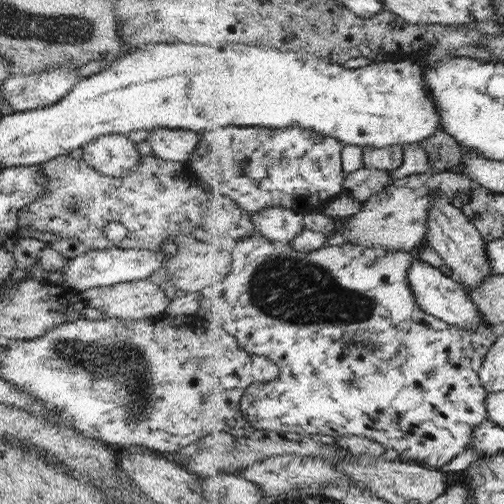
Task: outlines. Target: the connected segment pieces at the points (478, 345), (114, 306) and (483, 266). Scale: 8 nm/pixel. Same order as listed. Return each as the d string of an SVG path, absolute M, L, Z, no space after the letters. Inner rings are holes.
M260 233L232 243L231 248L234 258L232 273L222 281L222 284L206 285L201 290L197 316L207 324L222 325L228 332L238 337L238 341L246 350L271 358L281 366L283 373L281 380L253 386L242 399L242 412L256 430L296 432L306 436L326 434L338 438L352 435L367 437L381 443L386 449L393 448L398 451L403 460L438 469L470 448L473 430L489 418L489 413L486 412L486 397L489 393L481 382L480 372L486 355L497 342L499 332L488 325L470 331L426 312L420 306L410 280L410 269L414 261L419 258L417 251L368 248L348 242L343 245L326 246L312 252L302 252L294 248L292 242L274 242Z
M149 279L118 283L110 287L90 288L83 291L82 294L86 304L100 310L104 317L122 320L153 319L156 315L163 314L171 301L160 285Z
M438 191L434 199L434 207L430 211L429 232L426 244L432 245L444 258L448 267L454 272L455 277L465 288L476 287L486 281L487 275L492 275L490 258L486 256L486 241L461 209L456 208L450 197Z

